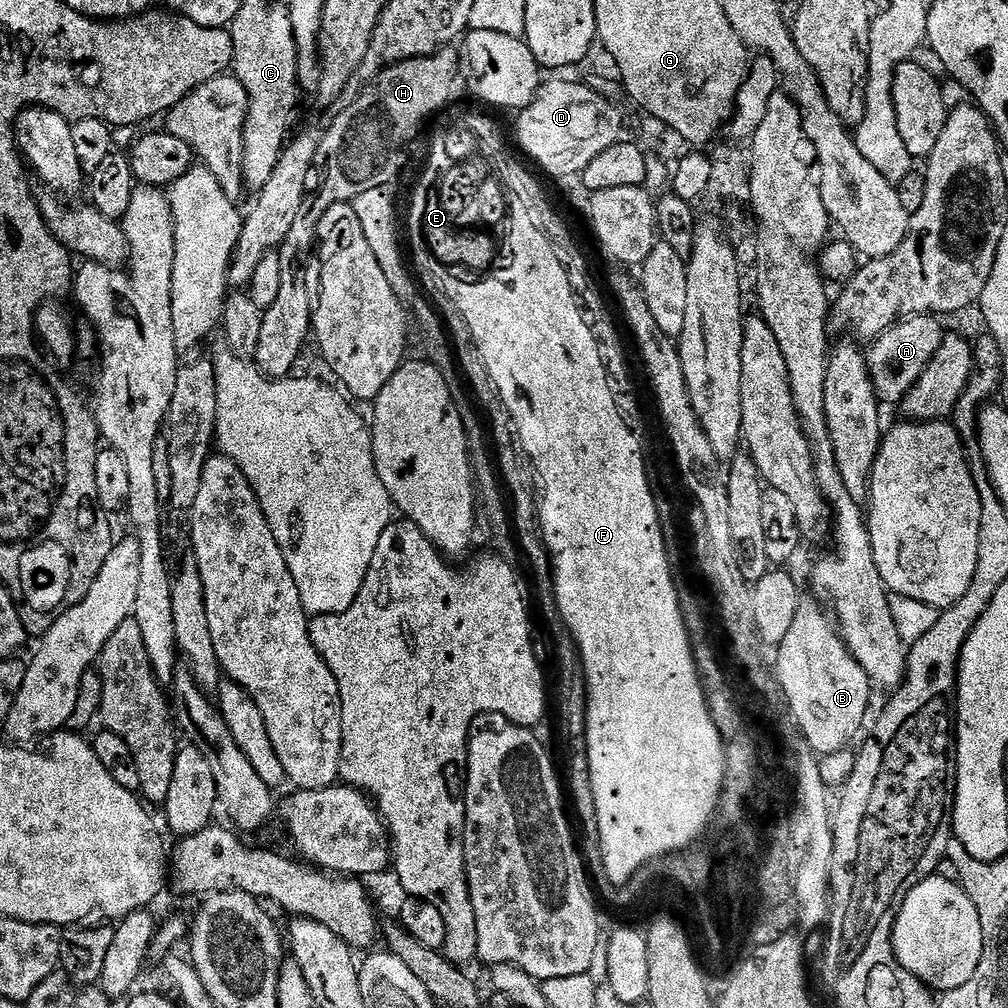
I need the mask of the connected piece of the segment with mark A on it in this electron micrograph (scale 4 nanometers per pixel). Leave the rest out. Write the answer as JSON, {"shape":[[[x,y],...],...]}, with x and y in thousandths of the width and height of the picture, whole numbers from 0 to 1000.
{"shape":[[[925,312],[903,313],[864,338],[859,349],[861,366],[867,379],[869,393],[878,402],[892,402],[898,391],[907,383],[907,379],[915,375],[915,367],[923,363],[927,351],[931,351],[931,343],[935,343],[938,329],[938,326],[933,326],[929,317],[932,316]]]}

